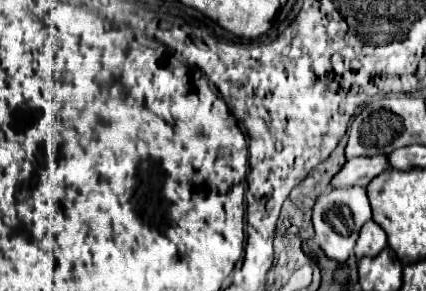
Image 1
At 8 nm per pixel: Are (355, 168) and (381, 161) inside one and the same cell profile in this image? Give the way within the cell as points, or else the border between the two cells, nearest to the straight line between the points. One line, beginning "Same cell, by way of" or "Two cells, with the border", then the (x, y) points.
Same cell, by way of (368, 167)

